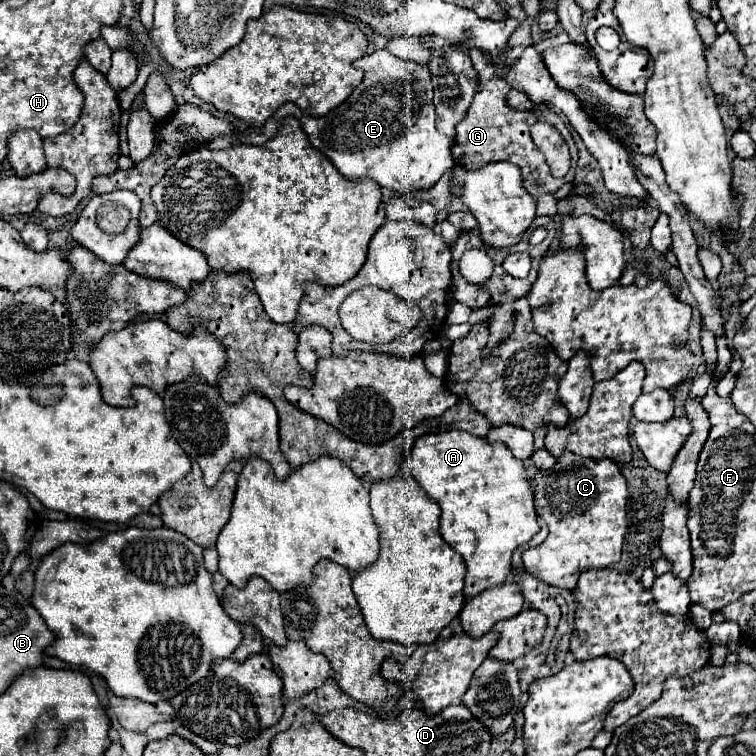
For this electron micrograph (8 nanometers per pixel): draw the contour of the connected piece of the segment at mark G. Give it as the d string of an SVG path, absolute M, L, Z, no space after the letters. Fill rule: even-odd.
M471 51L471 61L475 65L475 69L479 69L479 91L465 115L463 121L459 121L457 125L457 141L453 145L453 159L457 165L467 165L467 167L481 167L485 163L491 161L511 161L515 165L521 167L523 171L523 181L525 181L525 189L539 199L545 193L555 193L563 183L573 181L575 177L575 167L577 167L577 147L571 139L571 133L567 129L567 125L563 121L557 119L557 115L539 115L537 111L517 111L513 107L507 105L505 95L509 93L509 85L505 81L485 81L485 67L483 67L483 55L481 51ZM503 95L503 99L499 97ZM535 121L549 121L565 139L565 143L569 145L569 153L571 153L571 169L565 177L555 179L549 171L549 165L545 161L545 155L535 147L531 135L529 135L529 127Z

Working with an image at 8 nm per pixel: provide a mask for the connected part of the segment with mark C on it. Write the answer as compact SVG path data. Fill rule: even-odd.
M565 451L551 471L537 471L531 485L537 515L549 525L547 539L523 551L523 565L531 575L555 587L575 589L583 571L607 569L619 561L627 533L629 491L615 461L595 461Z

